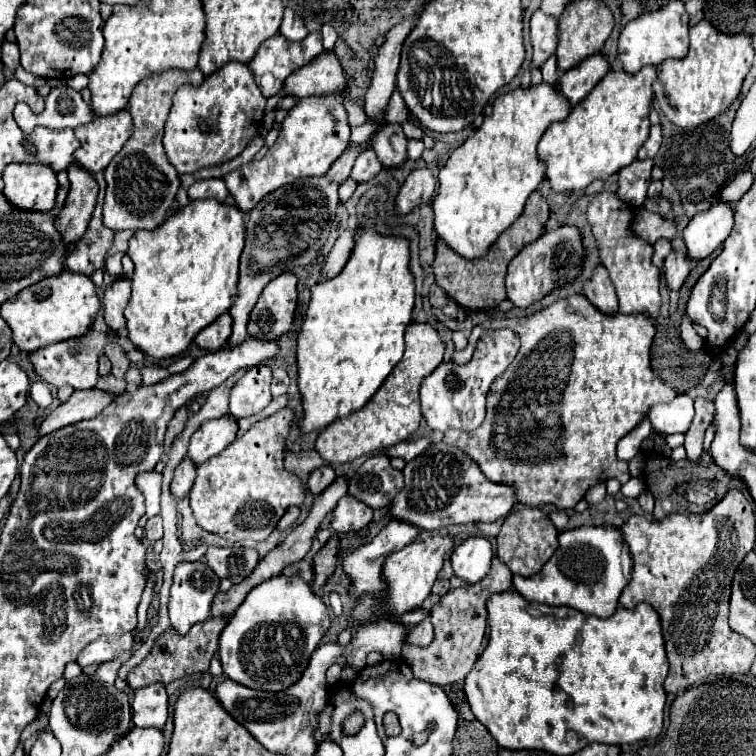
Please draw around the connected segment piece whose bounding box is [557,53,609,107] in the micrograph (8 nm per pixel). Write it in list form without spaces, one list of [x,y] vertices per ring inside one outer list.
[[[595,55],[585,61],[581,61],[575,69],[563,73],[557,79],[557,89],[567,101],[575,107],[579,101],[585,99],[585,95],[591,91],[591,87],[597,85],[597,81],[609,71],[609,63],[605,55]]]

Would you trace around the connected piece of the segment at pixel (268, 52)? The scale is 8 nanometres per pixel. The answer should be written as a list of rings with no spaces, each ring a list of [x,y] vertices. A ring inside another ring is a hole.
[[[319,31],[317,33],[309,33],[303,41],[297,41],[297,43],[285,39],[283,35],[275,35],[275,37],[267,39],[265,43],[261,43],[257,55],[249,63],[249,69],[253,71],[255,81],[257,81],[259,89],[261,89],[261,93],[263,93],[263,97],[267,99],[267,97],[273,97],[283,87],[285,79],[291,73],[295,73],[297,69],[301,69],[303,65],[307,65],[313,57],[317,57],[321,53],[323,53],[323,45],[321,45],[321,33]]]

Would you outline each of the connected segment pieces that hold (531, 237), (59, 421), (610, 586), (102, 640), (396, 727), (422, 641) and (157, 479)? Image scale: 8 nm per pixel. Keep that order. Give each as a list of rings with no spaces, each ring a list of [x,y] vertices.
[[[533,191],[531,197],[527,199],[525,211],[523,215],[499,237],[499,241],[491,247],[491,251],[475,261],[467,261],[463,257],[459,257],[457,253],[453,253],[451,249],[447,249],[441,241],[437,243],[437,257],[433,263],[435,269],[435,281],[437,285],[459,305],[465,307],[469,311],[487,311],[497,307],[501,301],[507,299],[507,291],[505,291],[505,275],[507,275],[507,265],[509,261],[529,243],[537,241],[539,235],[545,231],[545,223],[549,219],[549,205],[547,201]]]
[[[87,389],[87,391],[75,391],[63,405],[55,407],[39,425],[37,437],[45,437],[61,427],[73,425],[83,419],[97,417],[109,403],[113,401],[113,395],[99,391],[99,389]]]
[[[583,525],[577,529],[565,529],[559,533],[559,547],[543,569],[531,577],[513,575],[513,587],[527,601],[563,605],[591,613],[597,617],[611,617],[619,605],[619,595],[627,585],[621,569],[623,535],[619,527],[605,525]]]
[[[125,633],[119,637],[99,637],[79,653],[77,663],[81,667],[93,665],[93,663],[101,665],[105,661],[119,657],[123,651],[127,651],[131,647],[133,647],[133,633]]]
[[[388,712],[384,715],[383,726],[385,729],[385,734],[389,736],[396,736],[401,731],[398,718],[392,712]]]
[[[423,619],[419,625],[411,627],[409,633],[405,635],[405,643],[413,643],[413,645],[429,645],[433,639],[433,625],[431,619]]]
[[[151,471],[151,473],[141,473],[137,477],[137,485],[145,495],[145,505],[147,505],[147,517],[159,515],[159,497],[161,497],[161,475]]]

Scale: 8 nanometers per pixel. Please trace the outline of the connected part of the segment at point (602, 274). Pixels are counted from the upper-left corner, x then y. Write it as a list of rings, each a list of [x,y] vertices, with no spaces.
[[[599,267],[591,281],[585,283],[585,297],[605,315],[615,315],[619,311],[619,297],[605,267]]]

